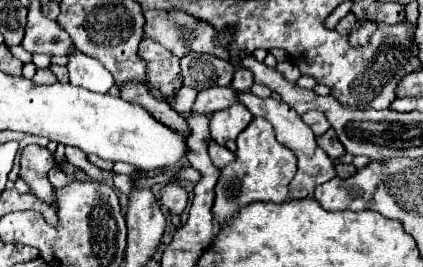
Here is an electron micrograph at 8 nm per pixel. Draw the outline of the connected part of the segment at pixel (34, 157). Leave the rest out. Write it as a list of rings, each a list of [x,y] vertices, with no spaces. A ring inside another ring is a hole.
[[[41,146],[23,148],[19,178],[29,184],[31,194],[35,194],[47,206],[55,208],[57,206],[55,188],[47,180],[47,172],[51,168],[53,168],[53,154],[47,148],[41,148]]]

